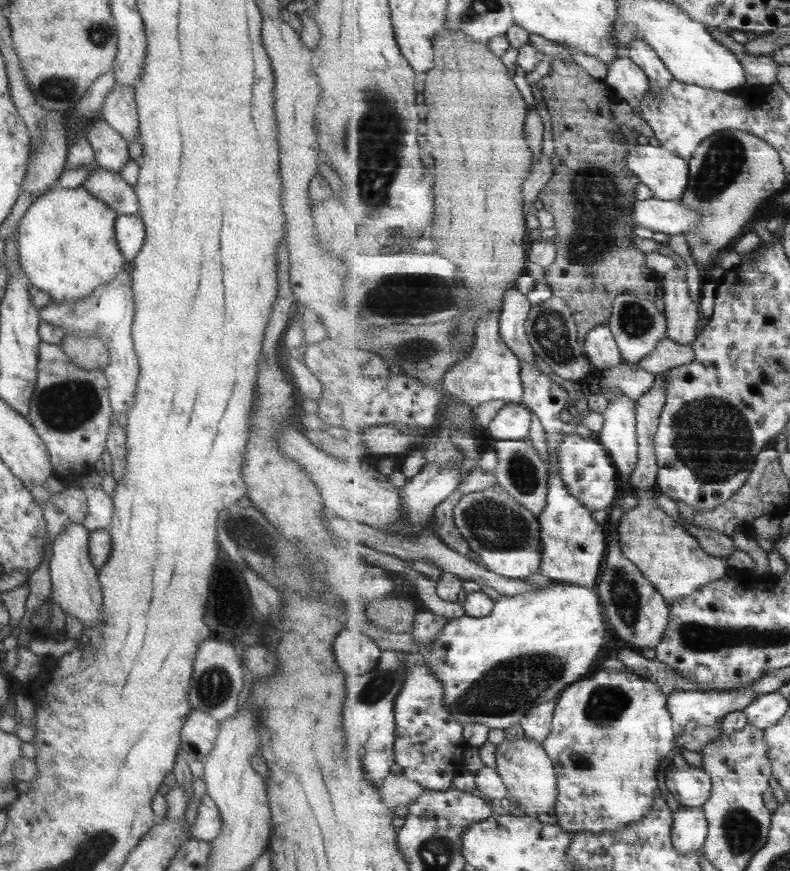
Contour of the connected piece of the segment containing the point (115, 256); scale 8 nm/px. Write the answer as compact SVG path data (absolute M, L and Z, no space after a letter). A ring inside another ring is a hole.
M55 186L51 191L39 195L27 206L17 223L19 267L28 278L28 284L48 294L51 303L65 304L87 298L97 287L111 282L122 270L121 266L124 264L113 234L116 216L114 210L78 187L64 189Z

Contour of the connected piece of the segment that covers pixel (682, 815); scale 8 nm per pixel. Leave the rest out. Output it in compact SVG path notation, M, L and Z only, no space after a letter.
M680 805L674 813L672 841L681 854L691 854L702 850L708 839L708 820L701 807Z

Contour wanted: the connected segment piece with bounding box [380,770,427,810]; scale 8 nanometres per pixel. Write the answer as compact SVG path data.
M398 770L380 786L381 794L391 810L399 806L408 807L415 802L427 789L418 782L407 778Z

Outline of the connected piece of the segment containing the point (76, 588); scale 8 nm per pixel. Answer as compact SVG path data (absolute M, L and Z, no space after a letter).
M71 523L71 525L67 525L67 527L55 537L55 541L50 544L47 559L52 605L59 606L59 609L61 609L63 613L73 617L73 619L80 620L82 624L94 626L94 624L98 624L98 620L100 620L102 590L98 581L98 570L95 570L88 555L88 539L89 532L85 531L85 528L83 528L81 524Z

